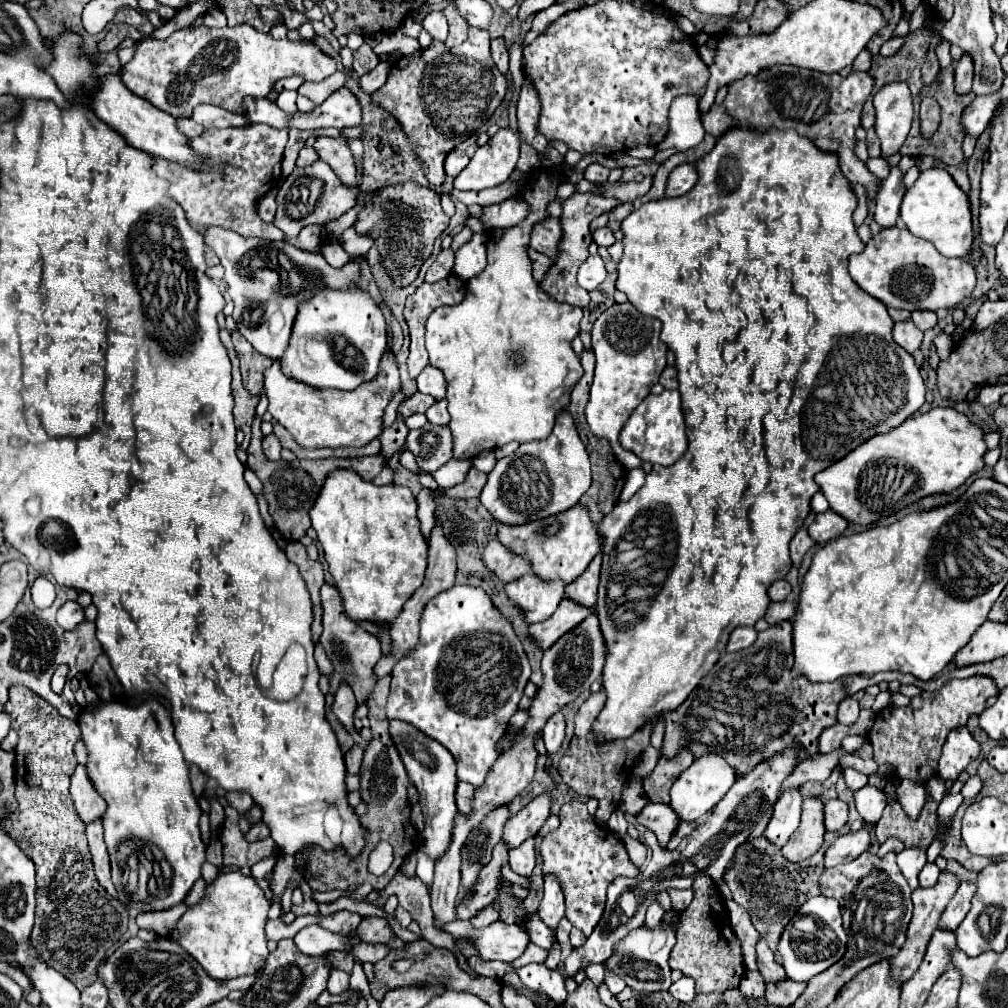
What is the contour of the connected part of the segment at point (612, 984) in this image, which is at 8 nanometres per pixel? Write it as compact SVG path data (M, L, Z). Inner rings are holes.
M606 970L606 978L604 978L604 982L608 984L608 990L610 990L614 996L626 986L626 982L624 982L622 978L618 978L616 974L612 974L612 970Z

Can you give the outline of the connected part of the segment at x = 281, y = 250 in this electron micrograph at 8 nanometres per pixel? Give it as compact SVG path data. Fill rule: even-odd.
M210 226L204 230L204 242L208 248L212 248L216 252L216 256L220 258L220 264L226 270L226 284L228 284L228 294L234 302L234 312L232 318L238 324L238 332L264 356L268 358L280 358L286 352L286 346L290 342L290 328L294 326L294 314L298 314L298 302L306 302L310 300L318 290L322 290L322 286L330 286L330 288L340 288L340 290L348 290L358 286L358 280L362 278L362 270L356 262L348 262L342 268L334 268L326 262L326 258L322 254L312 254L312 252L304 252L294 244L288 242L270 242L270 240L260 240L260 238L246 238L236 234L234 230L226 230L222 226ZM278 254L286 256L290 262L284 266L282 260L278 260Z

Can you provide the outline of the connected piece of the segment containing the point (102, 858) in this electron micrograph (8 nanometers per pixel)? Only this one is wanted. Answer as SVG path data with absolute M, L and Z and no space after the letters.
M100 818L86 824L86 836L88 836L88 846L90 846L96 878L116 898L116 890L114 890L114 884L110 880L110 860L108 860L108 850L106 850L106 844L104 844L104 830L102 830Z

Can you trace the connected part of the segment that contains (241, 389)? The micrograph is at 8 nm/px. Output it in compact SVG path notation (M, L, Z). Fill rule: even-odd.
M226 328L220 330L220 340L226 346L228 356L232 360L232 378L234 378L232 380L232 394L234 394L234 400L236 400L234 422L236 422L236 428L246 434L242 446L238 448L238 458L242 462L246 462L246 458L248 458L248 444L250 444L250 438L252 438L252 422L254 422L254 414L256 414L256 406L258 406L260 394L250 394L250 390L246 390L246 386L242 384L238 356L236 356L236 350L234 350L234 346L230 342L230 332Z

